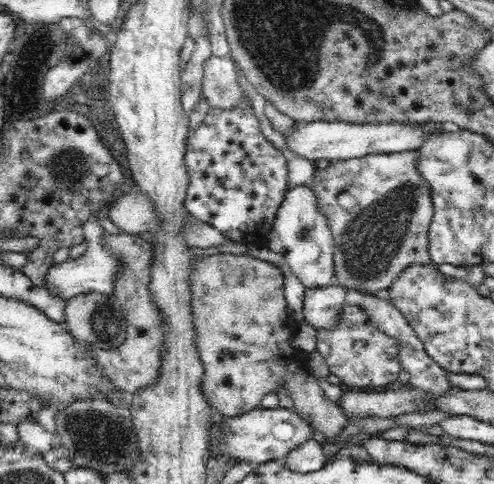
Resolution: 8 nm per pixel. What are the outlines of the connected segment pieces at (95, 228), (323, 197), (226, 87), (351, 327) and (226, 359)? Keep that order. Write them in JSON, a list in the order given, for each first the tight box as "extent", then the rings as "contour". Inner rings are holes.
[{"extent":[42,218,115,301],"contour":[[[89,218],[82,225],[83,236],[90,239],[90,248],[86,250],[84,256],[74,258],[70,256],[64,262],[51,262],[46,269],[46,276],[42,280],[42,287],[52,296],[57,296],[67,301],[69,298],[90,292],[108,293],[112,291],[112,278],[114,278],[115,262],[107,256],[99,245],[99,236],[103,231],[102,227],[96,223],[96,218]]]},{"extent":[312,150,435,295],"contour":[[[408,150],[407,152],[395,153],[395,154],[374,154],[365,158],[358,158],[346,161],[332,161],[332,166],[326,170],[320,170],[319,176],[316,177],[315,182],[312,184],[316,189],[316,194],[320,198],[322,209],[326,212],[328,218],[330,218],[330,225],[334,233],[334,241],[336,241],[336,268],[338,268],[338,274],[342,276],[342,283],[348,287],[348,290],[361,290],[362,292],[370,292],[378,295],[383,295],[397,280],[397,277],[404,273],[406,268],[414,265],[434,265],[432,260],[432,251],[430,251],[430,225],[435,216],[435,203],[433,187],[430,182],[422,175],[421,172],[421,150]],[[342,194],[348,194],[348,198],[352,200],[352,206],[344,206],[340,204],[340,196]]]},{"extent":[202,56,250,108],"contour":[[[231,56],[208,58],[202,78],[202,94],[210,108],[231,107],[234,103],[250,102],[250,98],[240,89]]]},{"extent":[318,292,399,390],"contour":[[[347,292],[348,304],[344,308],[344,320],[342,326],[336,328],[334,332],[326,332],[325,330],[318,330],[318,350],[325,358],[329,372],[341,378],[342,384],[349,390],[356,386],[356,388],[364,388],[364,390],[374,390],[380,388],[390,382],[397,380],[399,367],[396,358],[398,344],[395,340],[384,336],[366,320],[365,314],[356,308],[354,297],[351,292]]]},{"extent":[187,253,347,438],"contour":[[[218,253],[198,256],[187,268],[189,292],[189,319],[194,335],[194,346],[203,370],[199,378],[199,393],[209,404],[212,413],[222,417],[236,417],[260,409],[268,394],[286,393],[293,402],[293,411],[300,421],[321,431],[326,438],[333,437],[346,424],[347,414],[342,405],[335,405],[326,396],[322,382],[307,366],[309,353],[294,346],[297,330],[288,313],[284,296],[284,276],[273,263],[250,255]]]}]

